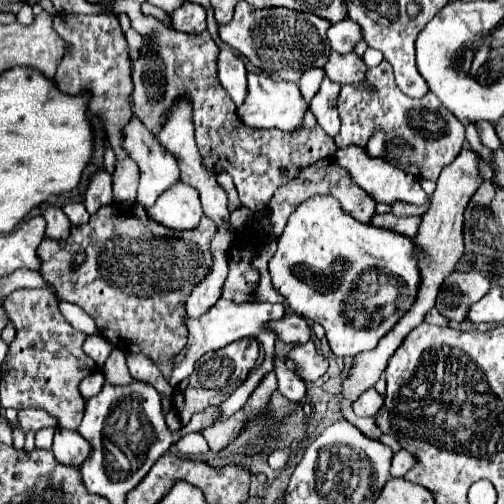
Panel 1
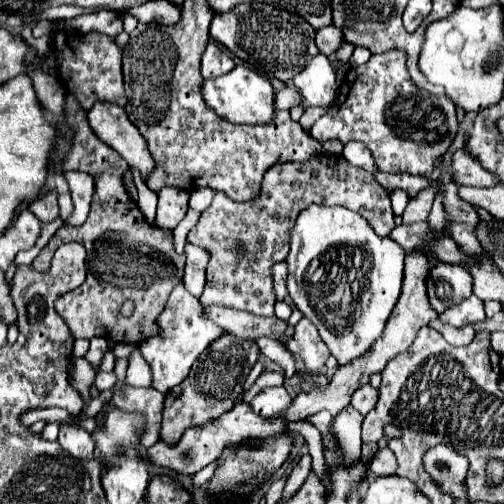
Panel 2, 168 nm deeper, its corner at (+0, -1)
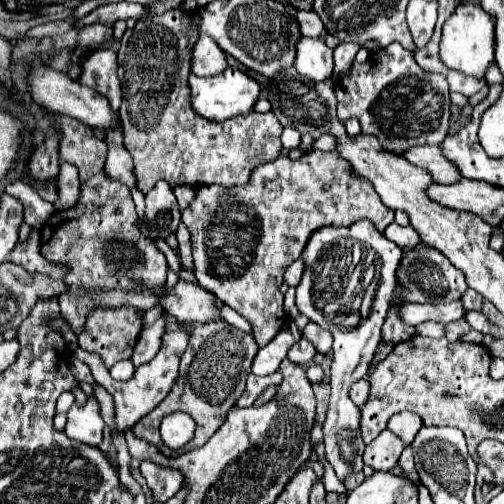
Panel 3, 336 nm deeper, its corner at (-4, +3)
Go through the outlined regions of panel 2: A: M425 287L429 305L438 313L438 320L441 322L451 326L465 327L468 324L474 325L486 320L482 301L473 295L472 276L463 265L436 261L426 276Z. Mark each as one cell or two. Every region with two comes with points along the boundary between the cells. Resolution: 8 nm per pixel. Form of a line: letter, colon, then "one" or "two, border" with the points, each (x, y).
A: two, border (472, 295), (465, 297), (459, 303), (453, 304), (438, 313)

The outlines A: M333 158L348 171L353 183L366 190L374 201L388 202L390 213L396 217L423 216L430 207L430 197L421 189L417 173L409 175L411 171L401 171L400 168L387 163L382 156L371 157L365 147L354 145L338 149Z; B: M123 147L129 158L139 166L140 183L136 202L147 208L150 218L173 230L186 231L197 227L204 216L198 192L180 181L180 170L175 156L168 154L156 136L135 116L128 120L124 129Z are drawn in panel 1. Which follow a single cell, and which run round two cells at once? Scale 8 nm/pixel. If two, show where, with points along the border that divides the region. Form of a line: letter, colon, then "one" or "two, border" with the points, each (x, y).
A: two, border (390, 204), (393, 201), (404, 201), (419, 205), (423, 203), (429, 204)
B: two, border (179, 180), (170, 186), (147, 209)

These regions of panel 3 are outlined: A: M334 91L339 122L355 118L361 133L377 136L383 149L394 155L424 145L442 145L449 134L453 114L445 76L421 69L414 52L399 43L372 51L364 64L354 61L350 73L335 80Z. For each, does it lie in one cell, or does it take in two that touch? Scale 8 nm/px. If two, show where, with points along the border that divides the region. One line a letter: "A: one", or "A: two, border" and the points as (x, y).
A: one

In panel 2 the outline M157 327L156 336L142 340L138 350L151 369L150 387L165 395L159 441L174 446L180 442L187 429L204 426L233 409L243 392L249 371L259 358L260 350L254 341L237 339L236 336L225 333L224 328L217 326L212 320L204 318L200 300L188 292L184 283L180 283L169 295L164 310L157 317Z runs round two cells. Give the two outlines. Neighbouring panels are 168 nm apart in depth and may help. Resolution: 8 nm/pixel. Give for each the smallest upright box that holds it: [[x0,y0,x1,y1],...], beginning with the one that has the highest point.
[[138,283,225,395],[159,333,259,446]]

